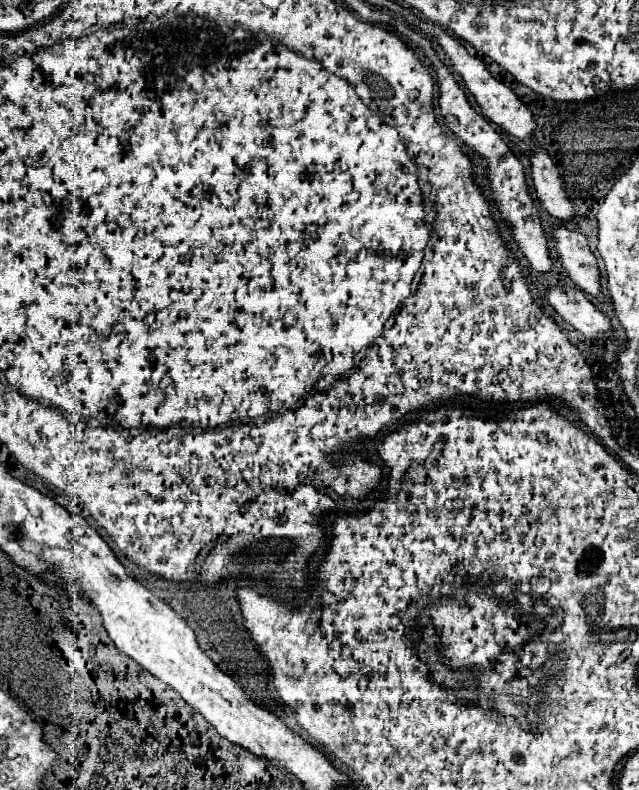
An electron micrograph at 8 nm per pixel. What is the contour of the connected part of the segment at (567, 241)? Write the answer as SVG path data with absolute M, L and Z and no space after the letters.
M558 225L552 229L552 239L558 261L562 263L572 283L590 295L598 295L598 263L586 243L586 237L578 231L566 229L564 225Z

